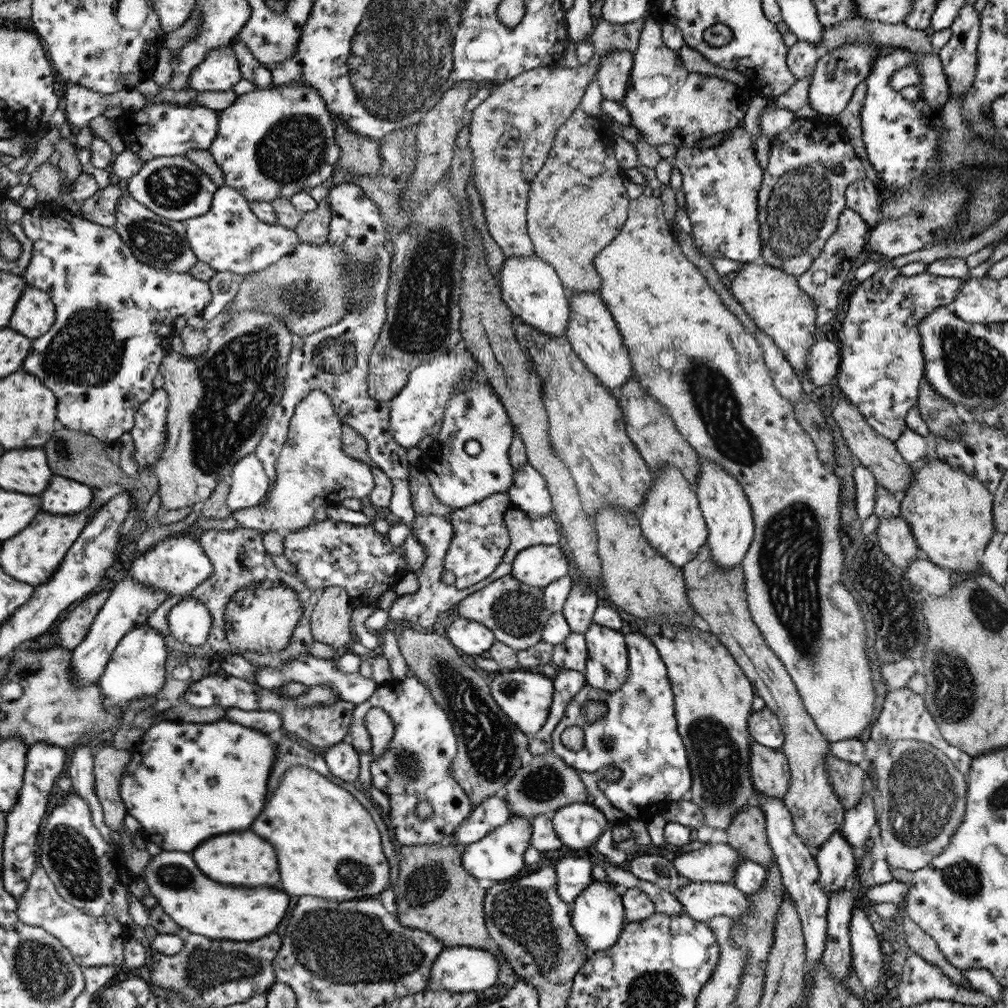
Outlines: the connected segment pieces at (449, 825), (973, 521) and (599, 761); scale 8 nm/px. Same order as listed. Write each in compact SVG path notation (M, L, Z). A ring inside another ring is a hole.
M409 672L404 680L390 679L376 687L373 696L362 704L356 704L349 726L350 744L357 751L371 752L370 733L364 718L371 709L381 709L394 722L394 735L386 751L374 757L370 764L371 783L388 796L388 818L394 826L394 834L400 844L434 845L446 841L462 821L472 812L472 802L452 773L450 766L456 756L457 740L448 715L434 701L426 683ZM418 802L432 806L432 817L420 819L416 815Z
M929 458L922 469L914 470L914 478L912 487L900 502L900 516L909 524L921 555L938 567L952 569L960 577L980 573L979 553L990 544L996 533L992 518L993 494L974 477L968 476L962 470L950 469L950 466L938 461L937 458Z
M636 630L625 635L625 642L630 665L624 685L614 691L604 691L585 681L576 696L570 698L562 719L552 733L553 751L577 771L594 774L606 765L618 767L622 771L622 778L618 782L599 780L598 788L627 819L647 823L662 814L674 800L687 797L692 788L692 774L686 746L677 729L674 693L656 645ZM586 700L607 705L608 711L602 720L594 724L585 721L580 711ZM572 725L578 725L584 731L582 749L576 751L560 741L562 732ZM608 742L612 742L610 750L606 750Z

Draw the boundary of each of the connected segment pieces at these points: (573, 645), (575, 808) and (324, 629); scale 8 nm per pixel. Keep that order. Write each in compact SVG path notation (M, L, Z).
M571 632L562 644L553 646L552 662L563 669L584 673L587 660L587 644L582 633Z
M586 803L563 806L551 816L558 838L568 849L592 850L606 829L604 813Z
M332 586L319 593L310 619L312 636L316 642L342 648L350 640L348 592L340 586Z

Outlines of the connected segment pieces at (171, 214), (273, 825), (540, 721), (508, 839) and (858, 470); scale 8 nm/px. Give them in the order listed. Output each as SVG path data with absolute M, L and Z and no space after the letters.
M181 156L152 158L127 182L127 192L130 192L138 202L145 204L154 213L162 215L162 218L181 223L210 212L219 187L197 163L192 163L188 158Z
M292 766L284 772L278 790L270 798L270 806L266 806L266 814L254 822L252 830L278 846L278 858L282 858L282 890L290 896L318 896L342 903L372 897L391 887L390 863L382 850L382 835L361 796L346 792L344 787L332 784L325 775L306 766Z
M534 670L499 672L491 677L489 687L496 705L507 717L527 735L537 733L548 720L548 713L554 698L553 679Z
M514 815L506 824L490 831L490 834L484 836L482 840L464 846L462 848L462 865L470 875L477 879L487 878L497 882L513 880L526 866L524 854L526 848L530 846L531 834L530 820L520 815Z
M856 463L853 480L856 490L856 512L860 518L867 519L874 513L874 504L879 486L876 483L872 471L866 469L862 464Z

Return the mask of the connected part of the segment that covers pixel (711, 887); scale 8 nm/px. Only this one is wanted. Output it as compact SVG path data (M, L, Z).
M692 883L678 888L672 895L694 921L708 921L712 916L738 919L751 912L746 894L732 884Z

